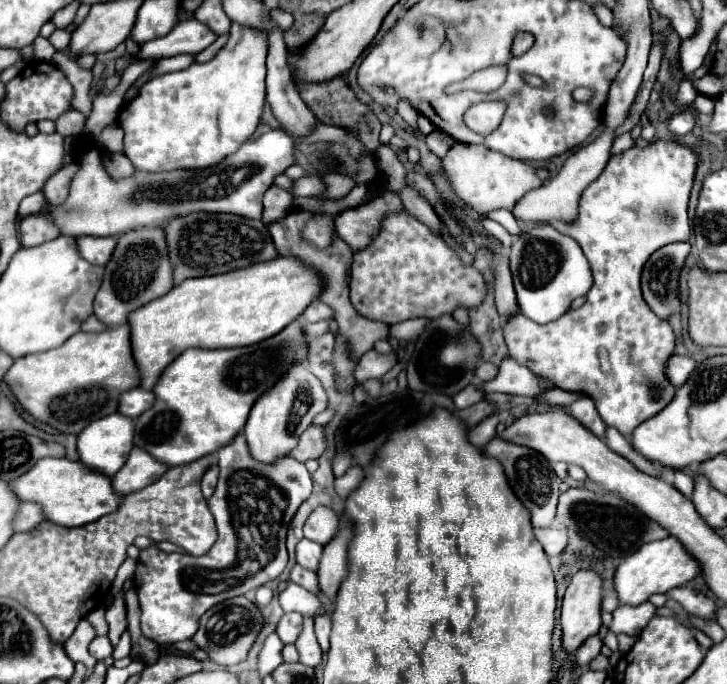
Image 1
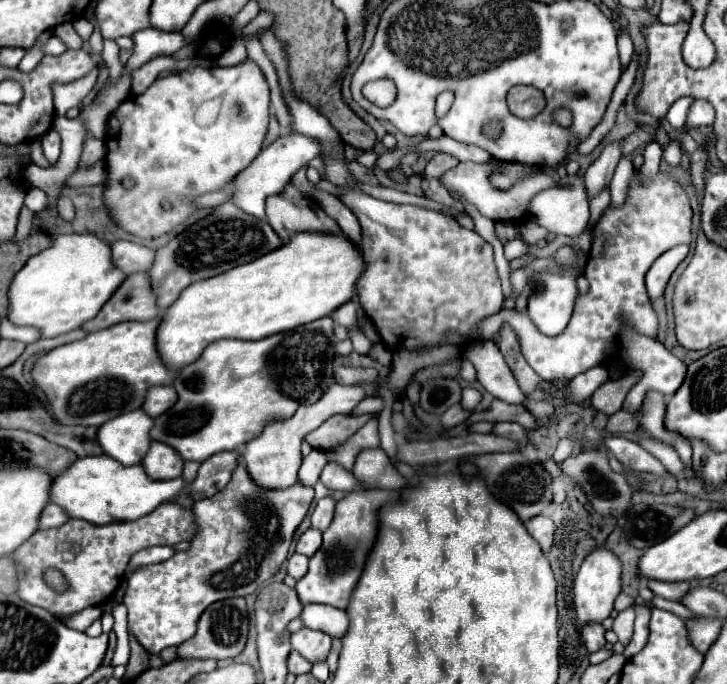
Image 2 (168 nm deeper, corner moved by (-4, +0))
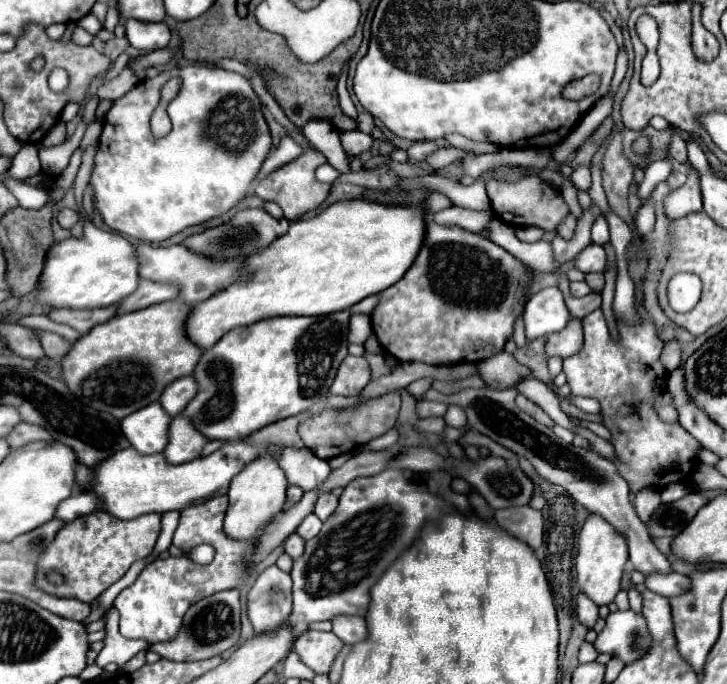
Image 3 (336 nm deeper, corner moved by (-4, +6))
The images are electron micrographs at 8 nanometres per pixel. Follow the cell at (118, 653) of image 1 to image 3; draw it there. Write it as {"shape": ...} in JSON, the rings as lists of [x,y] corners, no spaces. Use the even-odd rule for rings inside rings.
{"shape":[[[112,608],[106,614],[106,638],[104,638],[104,648],[96,658],[96,664],[100,668],[104,668],[110,662],[116,662],[118,666],[124,666],[140,650],[148,650],[148,642],[124,638],[118,632],[118,612],[116,612],[116,608]]]}

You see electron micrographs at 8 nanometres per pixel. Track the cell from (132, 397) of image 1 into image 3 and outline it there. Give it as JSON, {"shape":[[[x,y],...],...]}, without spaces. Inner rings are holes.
{"shape":[[[186,376],[174,380],[168,388],[164,388],[164,396],[160,396],[160,404],[170,416],[178,416],[194,394],[196,394],[196,382],[192,376]]]}

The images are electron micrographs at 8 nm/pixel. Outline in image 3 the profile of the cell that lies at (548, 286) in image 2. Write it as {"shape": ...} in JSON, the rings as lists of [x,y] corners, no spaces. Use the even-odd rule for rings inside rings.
{"shape":[[[556,286],[542,288],[540,292],[532,294],[524,308],[524,326],[526,326],[526,338],[540,338],[554,332],[560,332],[570,314],[564,304],[562,292]]]}

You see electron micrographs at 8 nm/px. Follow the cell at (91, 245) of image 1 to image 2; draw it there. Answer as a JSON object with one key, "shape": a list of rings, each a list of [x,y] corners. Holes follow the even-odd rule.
{"shape":[[[114,242],[112,244],[112,258],[126,276],[136,272],[148,272],[154,262],[154,250],[136,244],[136,242]]]}

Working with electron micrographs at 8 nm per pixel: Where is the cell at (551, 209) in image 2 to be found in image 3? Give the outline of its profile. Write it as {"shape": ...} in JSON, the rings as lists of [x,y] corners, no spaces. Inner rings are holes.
{"shape":[[[570,212],[560,224],[558,224],[558,228],[556,228],[556,234],[560,234],[560,236],[564,236],[564,238],[572,238],[572,234],[574,234],[574,228],[576,228],[576,218],[574,218],[574,214]]]}

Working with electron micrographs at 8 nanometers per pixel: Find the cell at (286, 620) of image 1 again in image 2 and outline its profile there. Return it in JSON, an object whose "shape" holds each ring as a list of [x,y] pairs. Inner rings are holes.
{"shape":[[[302,628],[300,632],[292,634],[292,648],[308,662],[324,662],[332,648],[332,638],[324,632]]]}

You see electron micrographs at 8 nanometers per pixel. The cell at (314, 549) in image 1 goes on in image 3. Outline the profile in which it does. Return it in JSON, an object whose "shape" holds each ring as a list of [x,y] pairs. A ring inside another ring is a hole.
{"shape":[[[310,514],[310,516],[306,516],[304,522],[296,528],[296,534],[300,534],[304,540],[312,540],[312,536],[316,536],[316,534],[320,532],[320,528],[322,528],[320,518],[314,516],[314,514]]]}

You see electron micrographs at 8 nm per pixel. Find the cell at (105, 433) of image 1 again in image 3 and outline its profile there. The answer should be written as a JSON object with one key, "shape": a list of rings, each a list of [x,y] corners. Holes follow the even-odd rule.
{"shape":[[[160,402],[140,408],[132,416],[120,420],[120,430],[124,432],[130,446],[140,454],[158,454],[168,444],[168,424],[170,416],[162,410]]]}

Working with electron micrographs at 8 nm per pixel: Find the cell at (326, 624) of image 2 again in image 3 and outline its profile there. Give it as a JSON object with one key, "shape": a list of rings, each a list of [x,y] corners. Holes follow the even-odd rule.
{"shape":[[[334,616],[332,618],[332,632],[344,644],[356,644],[366,638],[366,622],[360,616]]]}

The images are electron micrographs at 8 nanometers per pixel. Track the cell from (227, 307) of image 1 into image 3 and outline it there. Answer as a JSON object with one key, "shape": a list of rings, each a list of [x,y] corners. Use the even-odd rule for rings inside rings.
{"shape":[[[368,200],[336,202],[314,218],[292,222],[284,236],[274,240],[262,252],[246,258],[240,268],[242,276],[238,276],[236,282],[228,284],[228,288],[222,288],[216,296],[192,306],[192,312],[186,320],[186,336],[198,348],[208,350],[220,340],[222,334],[236,326],[248,326],[276,316],[322,316],[348,310],[362,298],[380,294],[380,290],[396,284],[414,262],[422,238],[424,214],[420,214],[418,206],[382,206]]]}

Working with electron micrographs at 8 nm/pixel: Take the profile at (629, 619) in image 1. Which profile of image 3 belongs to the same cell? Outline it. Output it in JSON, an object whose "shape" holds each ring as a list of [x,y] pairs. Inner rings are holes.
{"shape":[[[632,610],[608,614],[604,630],[598,634],[594,648],[618,656],[624,664],[630,664],[646,654],[650,646],[650,634],[646,620]]]}

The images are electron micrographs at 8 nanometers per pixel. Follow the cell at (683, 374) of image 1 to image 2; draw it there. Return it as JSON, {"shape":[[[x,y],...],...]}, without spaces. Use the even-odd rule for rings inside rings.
{"shape":[[[626,320],[622,322],[622,330],[620,330],[620,356],[624,358],[624,364],[628,368],[632,368],[632,370],[640,368],[644,372],[642,380],[628,392],[628,396],[624,400],[624,410],[628,410],[628,412],[634,412],[638,408],[638,404],[644,398],[648,388],[654,388],[666,396],[672,396],[680,388],[680,384],[686,376],[686,364],[682,360],[678,360],[674,354],[670,354],[658,338],[648,338],[648,336],[632,330],[632,326]],[[622,344],[624,344],[624,348],[622,348]]]}

